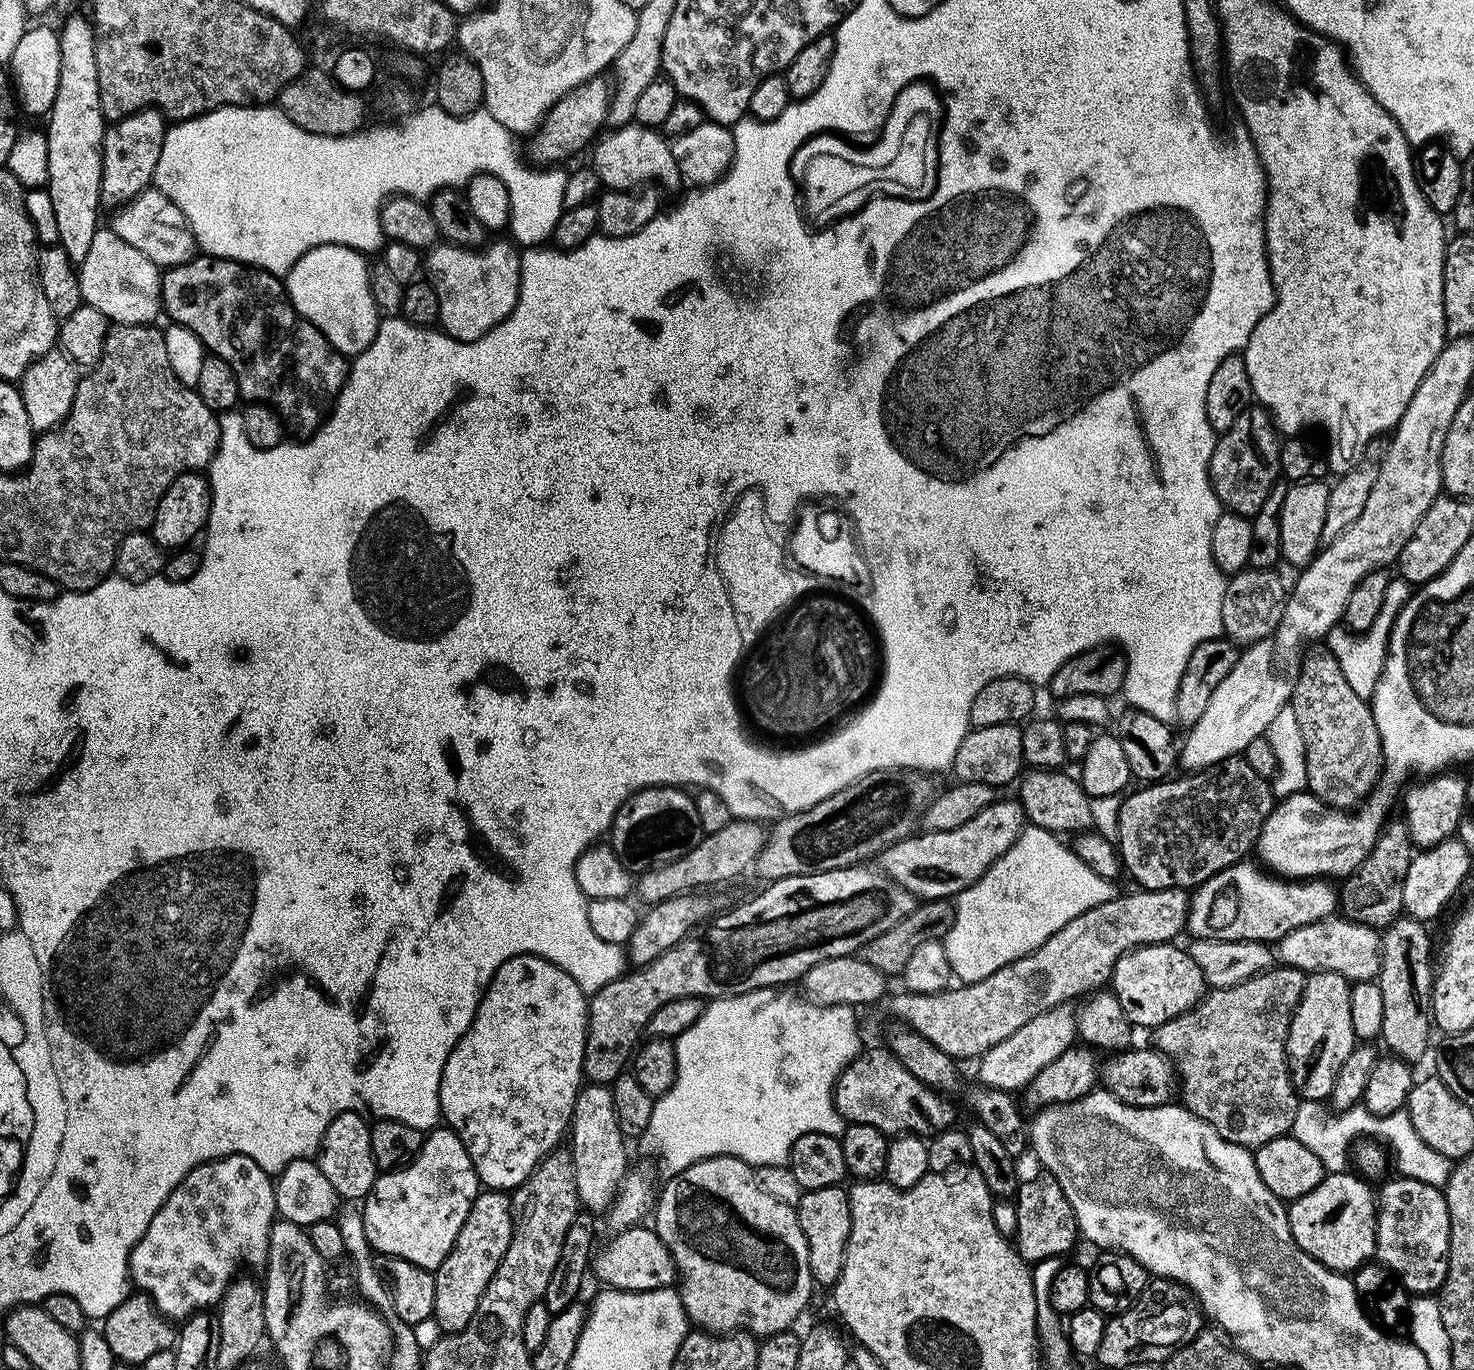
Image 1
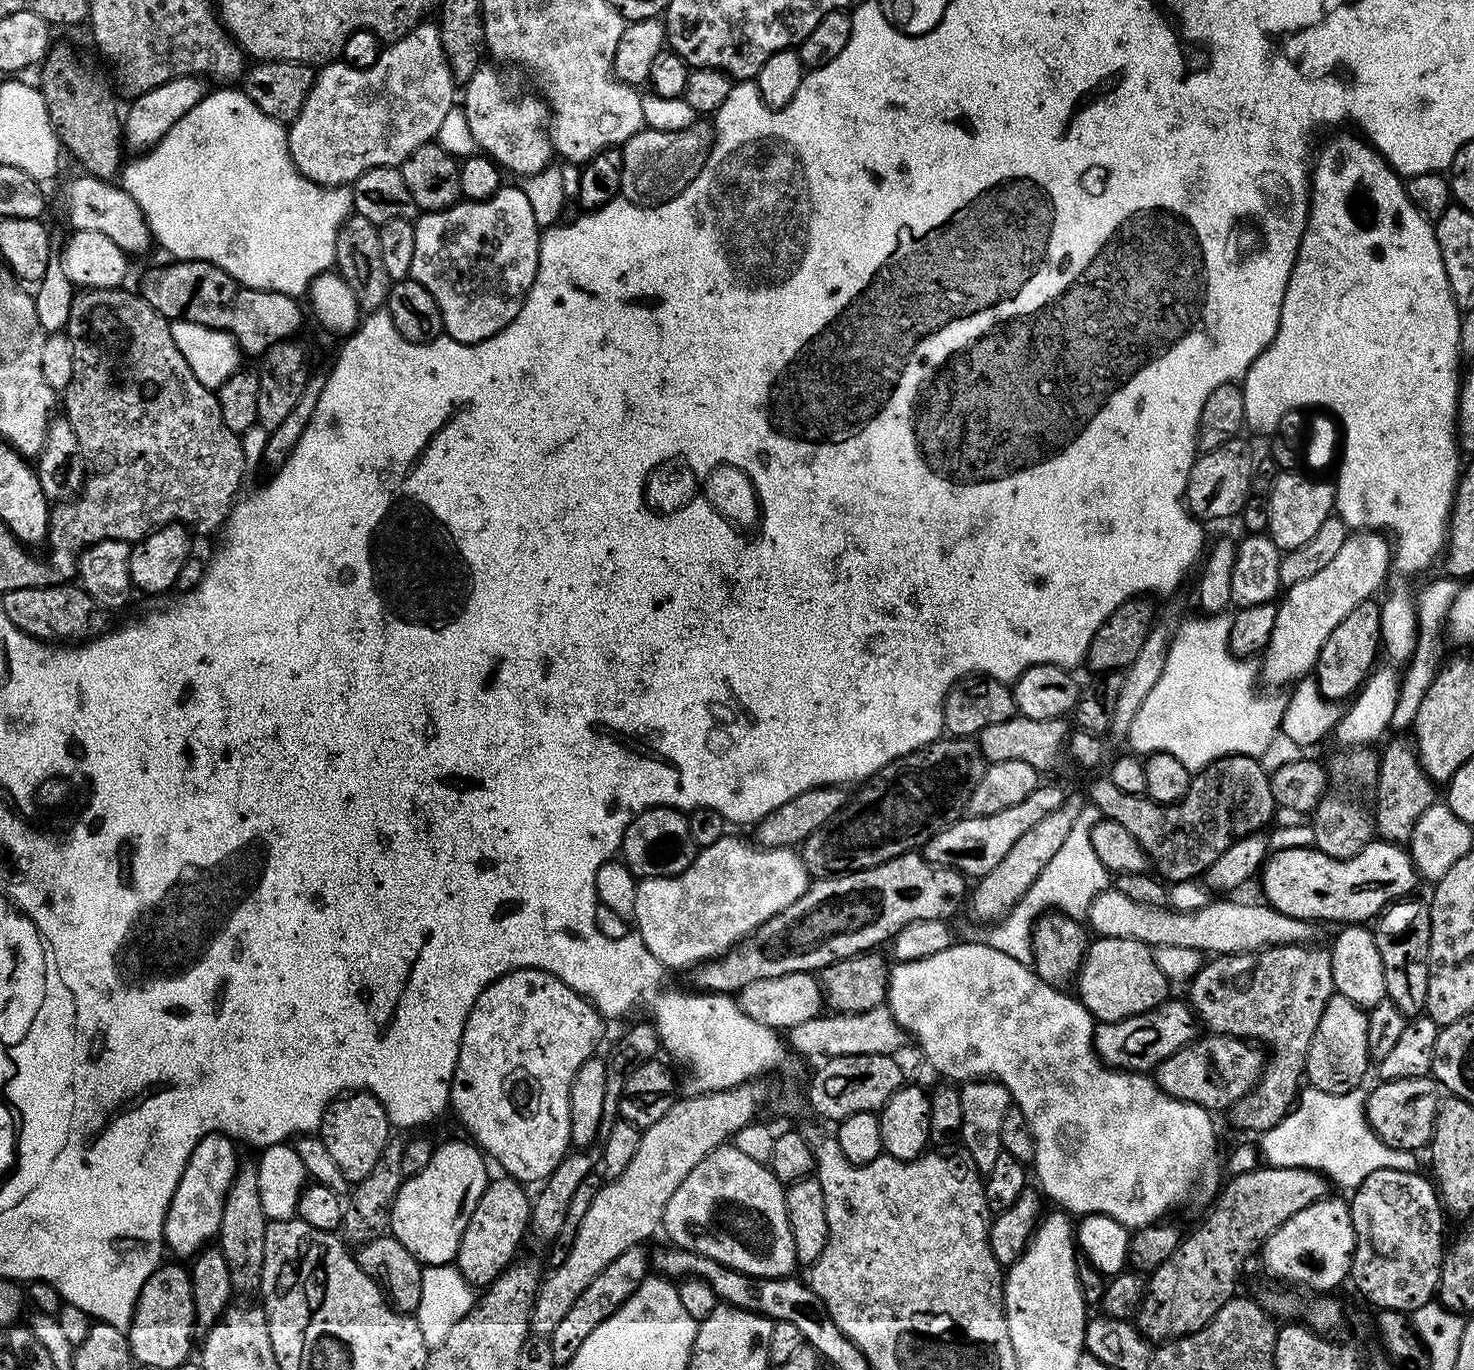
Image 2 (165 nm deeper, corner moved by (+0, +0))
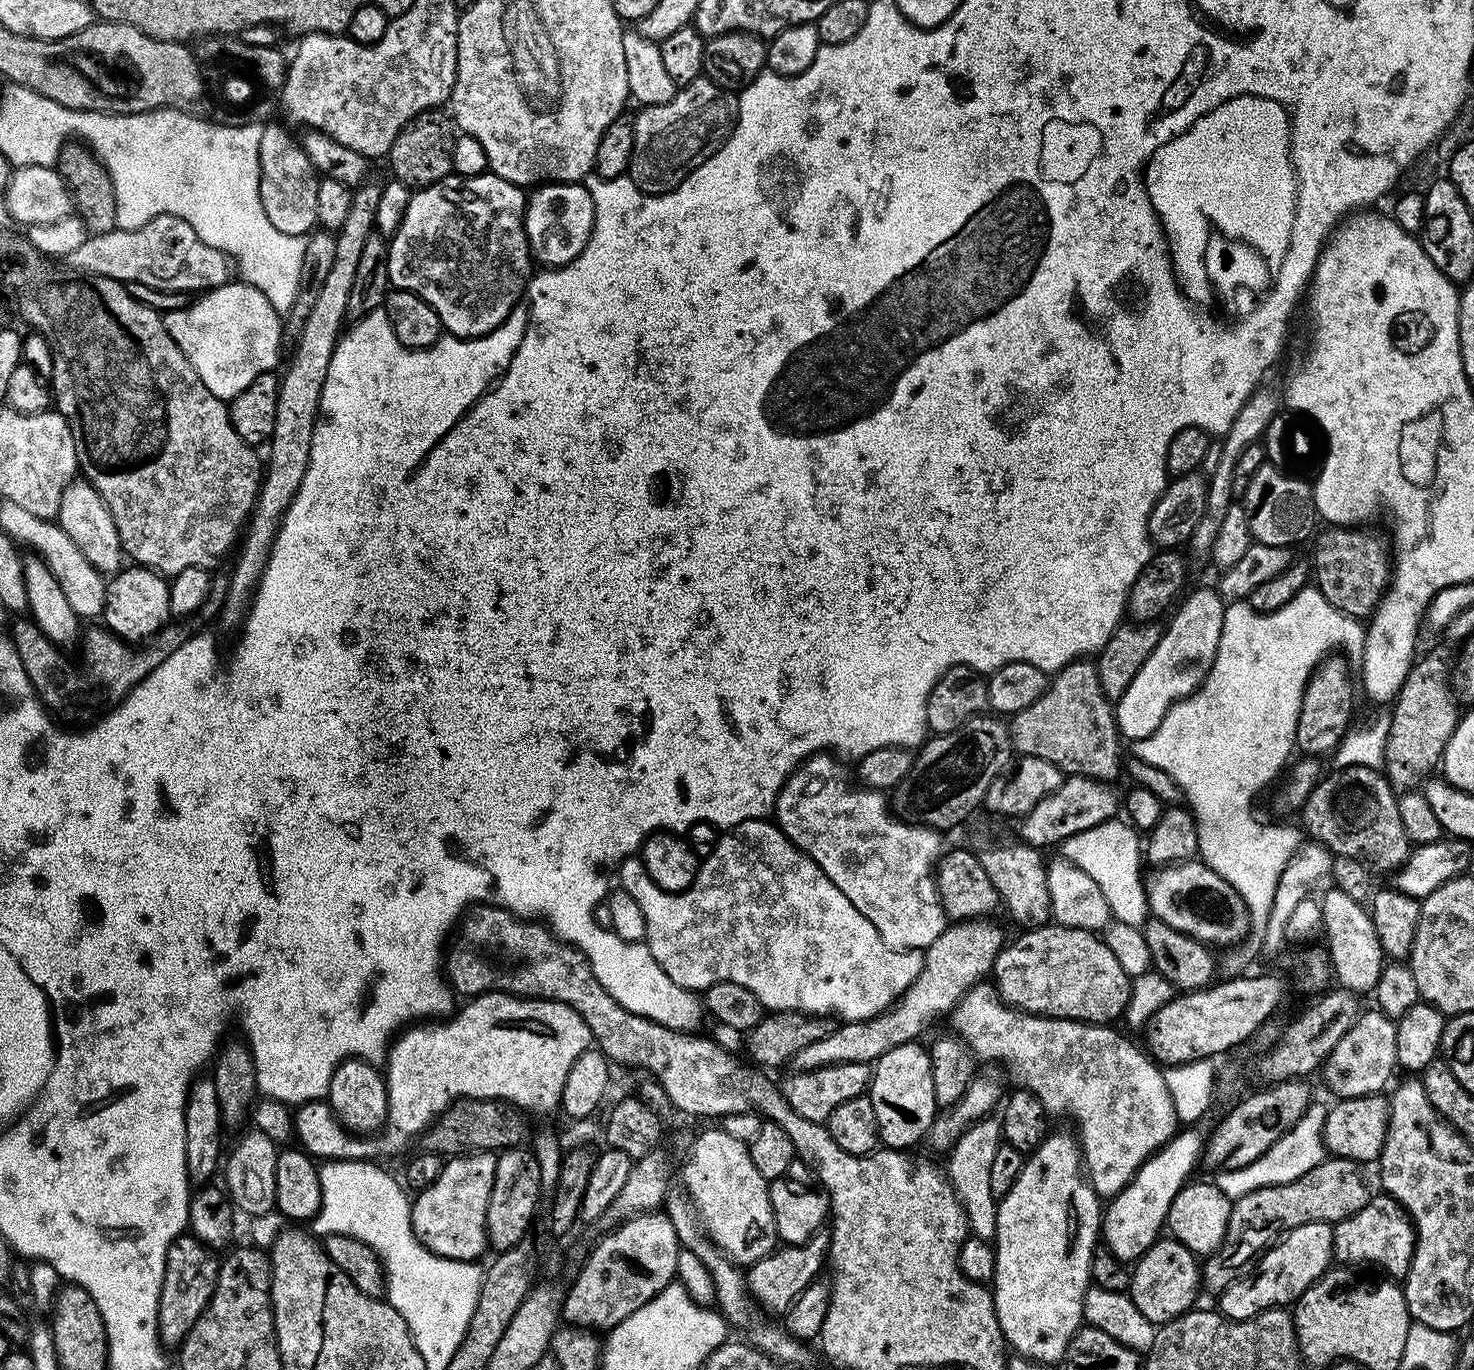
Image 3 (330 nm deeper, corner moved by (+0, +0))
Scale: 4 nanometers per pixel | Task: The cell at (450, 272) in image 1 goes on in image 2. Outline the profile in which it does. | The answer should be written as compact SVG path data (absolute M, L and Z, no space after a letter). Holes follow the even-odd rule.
M501 186L485 200L465 200L437 212L417 215L414 220L414 260L411 279L417 280L438 302L447 339L463 344L477 344L488 340L514 322L522 310L530 286L538 274L538 254L542 227L535 221L534 209L523 187Z

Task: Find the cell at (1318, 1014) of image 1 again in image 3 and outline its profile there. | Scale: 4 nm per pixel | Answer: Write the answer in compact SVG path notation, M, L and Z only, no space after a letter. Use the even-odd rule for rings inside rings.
M1370 1008L1363 1011L1354 1027L1339 1039L1322 1068L1329 1088L1339 1099L1350 1097L1371 1096L1381 1093L1382 1089L1397 1069L1396 1038L1397 1023Z

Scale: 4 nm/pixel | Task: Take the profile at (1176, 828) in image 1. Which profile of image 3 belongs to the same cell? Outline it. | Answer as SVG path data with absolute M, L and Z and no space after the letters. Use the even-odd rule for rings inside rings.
M1077 658L1051 677L1048 689L1026 710L1011 713L1007 721L1012 747L1020 756L1042 758L1058 766L1065 777L1085 776L1112 782L1122 772L1120 744L1113 701L1102 694L1098 670L1088 658Z

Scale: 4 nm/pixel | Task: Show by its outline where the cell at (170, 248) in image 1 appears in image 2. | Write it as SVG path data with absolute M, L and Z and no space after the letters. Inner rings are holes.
M87 174L72 184L72 193L68 196L68 220L75 231L95 230L97 234L106 234L125 254L144 252L153 247L152 231L148 229L148 220L141 216L140 209L130 198L128 191L112 180L99 180L97 176Z

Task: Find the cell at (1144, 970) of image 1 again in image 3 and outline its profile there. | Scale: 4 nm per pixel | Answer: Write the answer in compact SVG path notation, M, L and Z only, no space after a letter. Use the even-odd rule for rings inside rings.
M1049 922L1029 927L998 954L990 976L1004 1003L1035 1016L1081 1020L1083 1024L1111 1025L1120 1020L1130 1002L1133 977L1128 976L1110 946L1097 933Z

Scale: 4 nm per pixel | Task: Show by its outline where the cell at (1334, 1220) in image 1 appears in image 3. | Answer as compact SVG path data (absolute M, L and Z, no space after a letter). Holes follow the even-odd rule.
M1310 1222L1285 1232L1281 1239L1277 1240L1267 1252L1259 1257L1258 1263L1251 1271L1241 1276L1240 1279L1235 1280L1226 1291L1219 1293L1218 1300L1220 1300L1220 1305L1218 1305L1218 1311L1220 1315L1227 1316L1229 1320L1249 1320L1257 1316L1259 1312L1266 1311L1267 1308L1295 1305L1305 1290L1323 1272L1327 1272L1333 1263L1332 1229L1333 1225L1331 1224Z

